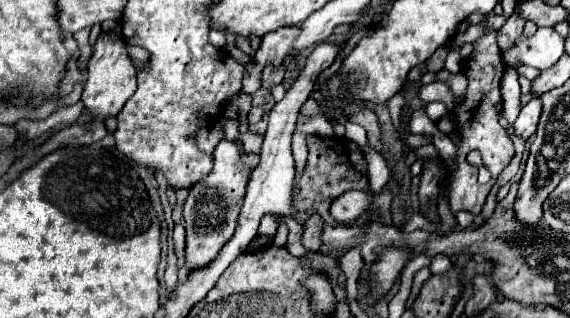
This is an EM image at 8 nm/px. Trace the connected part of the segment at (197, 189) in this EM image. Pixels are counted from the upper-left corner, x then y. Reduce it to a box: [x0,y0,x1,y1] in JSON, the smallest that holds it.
[182,139,252,271]

